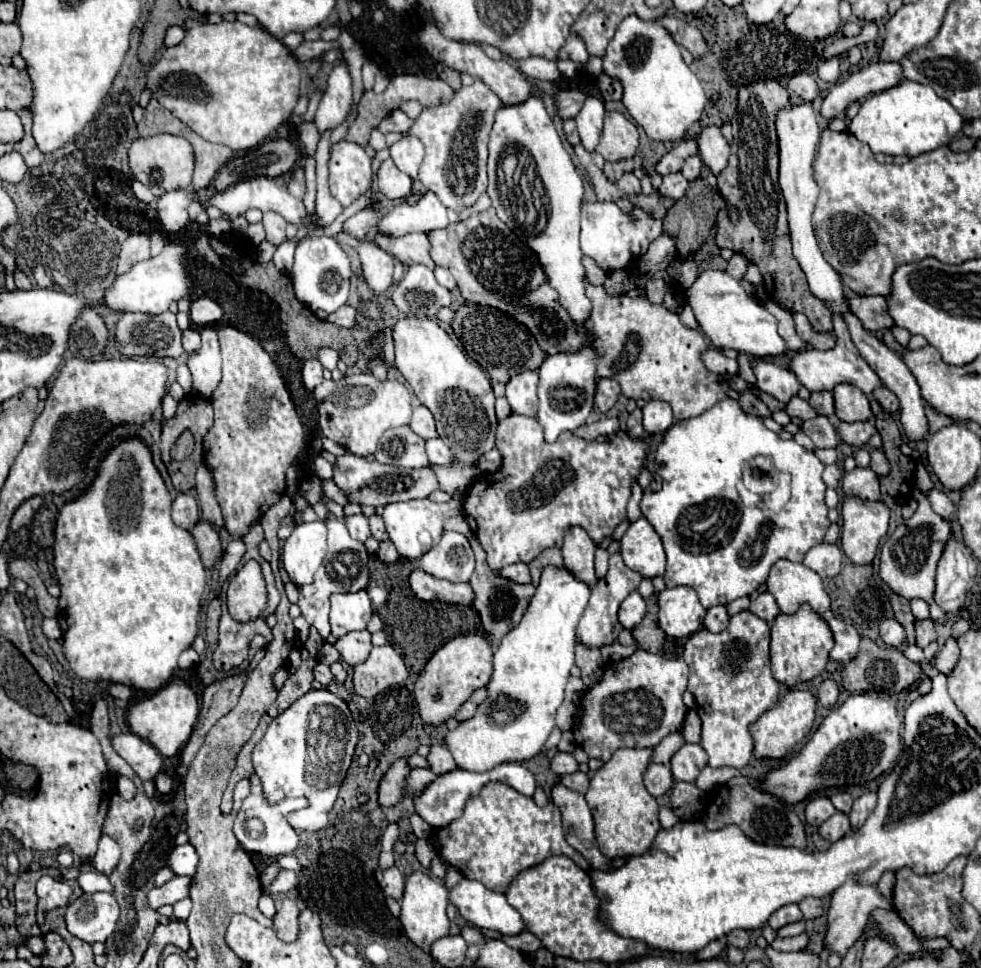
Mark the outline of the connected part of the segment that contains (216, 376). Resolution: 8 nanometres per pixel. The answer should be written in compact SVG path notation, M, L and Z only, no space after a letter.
M206 325L202 331L202 347L190 355L188 369L194 381L194 393L210 397L214 387L220 383L220 347L218 347L218 329Z

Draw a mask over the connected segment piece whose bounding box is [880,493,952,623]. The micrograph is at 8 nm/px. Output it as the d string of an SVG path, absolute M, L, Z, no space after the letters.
M918 493L916 513L908 521L898 525L898 529L890 535L888 541L884 541L884 545L880 549L880 577L882 577L882 581L886 585L890 585L890 589L894 593L902 595L904 599L920 597L920 599L928 601L930 603L930 619L936 623L946 623L946 615L932 599L934 573L936 573L938 559L942 557L942 551L944 551L950 537L952 537L950 523L932 511L930 501L926 499L924 493Z

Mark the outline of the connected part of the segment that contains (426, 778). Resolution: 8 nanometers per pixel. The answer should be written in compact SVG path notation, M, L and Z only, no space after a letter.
M412 769L408 791L412 795L420 795L434 779L436 779L436 775L432 771L428 771L428 769Z

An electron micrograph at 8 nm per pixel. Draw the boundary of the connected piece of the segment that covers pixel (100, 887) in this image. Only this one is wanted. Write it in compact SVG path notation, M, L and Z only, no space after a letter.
M82 871L82 875L78 877L80 887L86 893L98 893L98 891L106 891L106 893L114 893L114 885L110 883L110 879L104 873L98 871Z

